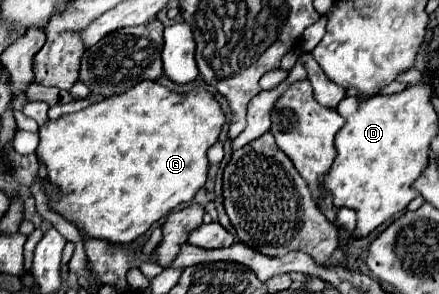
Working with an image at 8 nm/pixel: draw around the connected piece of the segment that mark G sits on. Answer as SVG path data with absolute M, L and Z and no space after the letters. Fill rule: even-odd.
M145 81L145 83L137 83L137 87L131 87L125 95L113 95L109 99L103 99L99 103L93 103L77 113L69 113L59 117L57 121L49 121L47 125L39 127L39 147L37 147L37 155L43 159L43 163L47 165L47 177L53 185L59 187L61 191L61 199L57 203L49 203L51 209L59 211L65 219L69 219L71 223L77 225L77 229L87 231L87 235L95 237L95 239L107 239L111 243L131 243L135 241L139 235L143 235L153 223L157 223L159 219L163 219L165 215L169 215L173 209L177 209L181 203L189 203L195 193L205 185L207 179L207 149L211 145L217 143L223 125L227 123L227 115L221 107L221 103L217 101L217 97L213 93L209 93L205 87L195 85L189 93L175 93L171 89L167 89L165 85L157 83L157 81Z

